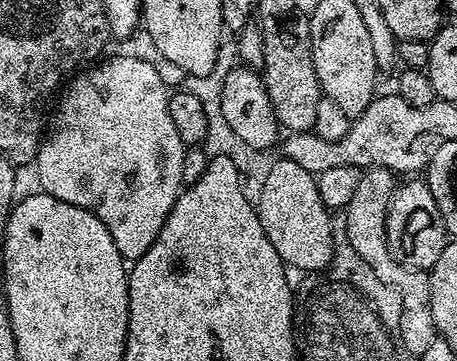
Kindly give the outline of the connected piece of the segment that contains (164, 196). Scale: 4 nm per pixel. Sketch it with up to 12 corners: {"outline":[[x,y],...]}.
{"outline":[[145,58],[68,79],[35,169],[122,258],[155,244],[187,147]]}

